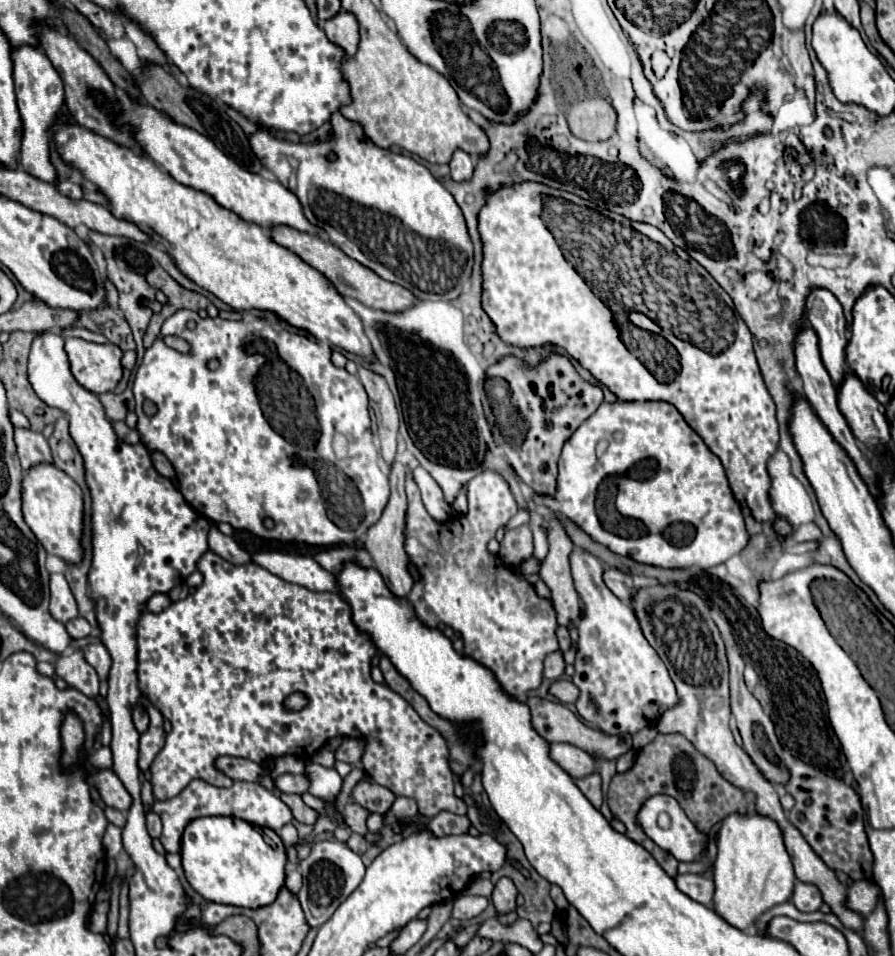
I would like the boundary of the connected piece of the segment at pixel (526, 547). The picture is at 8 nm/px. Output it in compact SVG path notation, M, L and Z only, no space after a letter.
M521 525L517 529L511 529L505 533L505 539L501 541L499 557L509 567L519 567L521 561L529 559L533 555L533 537L529 525Z

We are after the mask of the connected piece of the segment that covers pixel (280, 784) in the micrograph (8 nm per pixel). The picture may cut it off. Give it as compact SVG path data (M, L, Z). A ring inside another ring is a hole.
M287 773L285 777L277 777L275 785L283 793L299 793L301 795L301 793L305 793L309 789L309 777L305 773L301 773L301 775Z

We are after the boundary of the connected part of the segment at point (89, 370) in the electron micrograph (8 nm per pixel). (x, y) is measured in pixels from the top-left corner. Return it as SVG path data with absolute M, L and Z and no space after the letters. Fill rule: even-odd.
M69 337L65 339L65 351L73 377L87 391L101 395L113 391L121 381L123 351L117 345L97 345Z

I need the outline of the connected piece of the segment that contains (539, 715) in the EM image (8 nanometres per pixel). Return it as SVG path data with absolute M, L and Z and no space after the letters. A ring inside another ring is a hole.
M529 697L527 705L531 707L531 721L535 731L545 737L549 743L571 743L581 747L583 751L587 751L593 759L607 759L607 761L615 761L619 759L623 753L627 753L632 747L632 736L629 733L619 733L619 735L609 735L603 733L599 729L587 727L583 725L563 703L557 701L547 701L547 699L539 699L539 697Z

